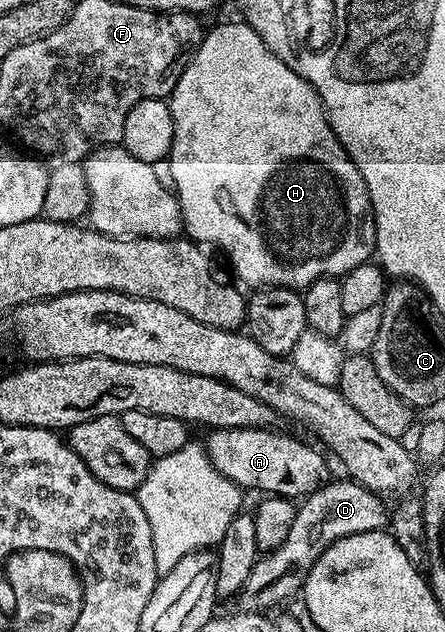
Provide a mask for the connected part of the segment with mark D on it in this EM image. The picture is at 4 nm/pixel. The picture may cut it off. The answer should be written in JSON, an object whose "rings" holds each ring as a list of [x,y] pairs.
{"rings":[[[342,478],[339,484],[327,483],[316,492],[311,492],[297,505],[296,522],[284,540],[284,546],[267,553],[254,563],[248,582],[236,597],[237,611],[242,614],[266,614],[277,604],[290,600],[301,593],[306,579],[316,562],[326,550],[338,540],[356,534],[376,532],[388,524],[388,508],[379,497],[364,486],[349,478]]]}

